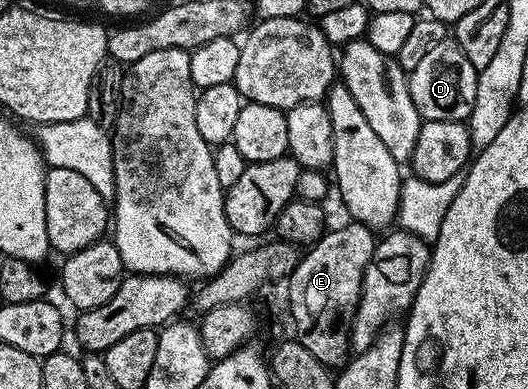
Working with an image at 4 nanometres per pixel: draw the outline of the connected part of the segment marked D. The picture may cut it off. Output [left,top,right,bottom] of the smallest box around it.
[409,42,478,121]

